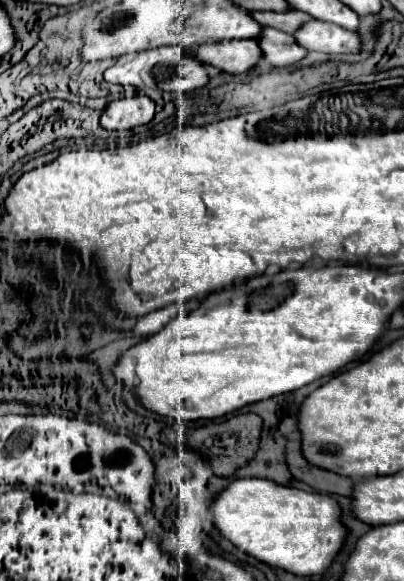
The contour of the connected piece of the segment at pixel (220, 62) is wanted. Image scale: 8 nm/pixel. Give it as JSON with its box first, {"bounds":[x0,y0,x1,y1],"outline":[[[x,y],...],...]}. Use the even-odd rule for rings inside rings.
{"bounds":[195,39,263,75],"outline":[[[231,39],[199,45],[195,57],[205,65],[213,65],[231,75],[239,75],[253,69],[263,53],[257,39]]]}

